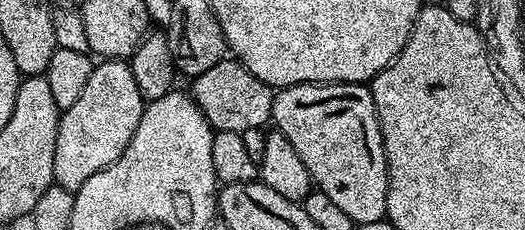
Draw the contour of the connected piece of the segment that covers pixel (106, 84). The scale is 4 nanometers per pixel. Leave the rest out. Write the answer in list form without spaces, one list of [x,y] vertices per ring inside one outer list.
[[[102,60],[88,76],[88,84],[80,100],[72,108],[61,111],[56,136],[54,181],[60,187],[77,192],[96,172],[108,168],[128,148],[142,119],[144,99],[136,88],[136,76],[126,60]]]

